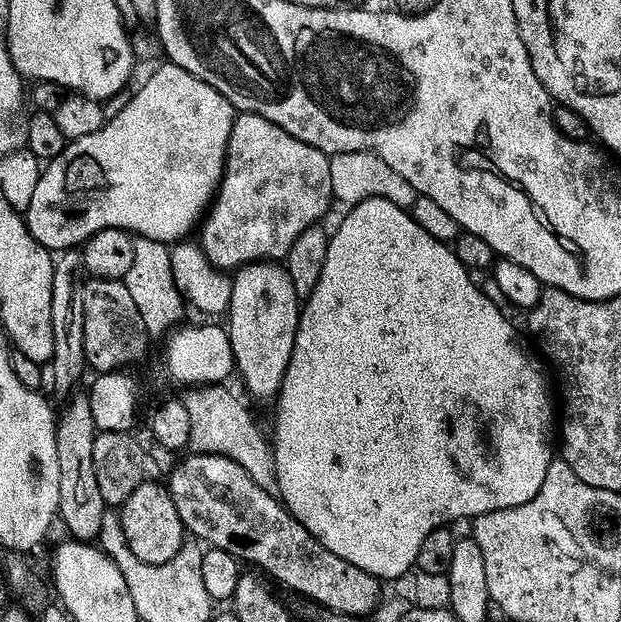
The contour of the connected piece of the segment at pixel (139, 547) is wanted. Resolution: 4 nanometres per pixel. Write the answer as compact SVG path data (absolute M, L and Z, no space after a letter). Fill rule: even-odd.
M143 480L118 507L118 517L130 552L146 564L166 564L184 547L186 531L167 485Z

